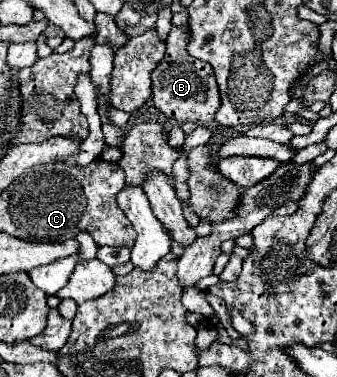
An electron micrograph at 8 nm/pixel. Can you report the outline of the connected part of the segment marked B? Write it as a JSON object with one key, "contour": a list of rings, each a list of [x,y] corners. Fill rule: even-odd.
{"contour":[[[173,27],[167,37],[167,51],[159,67],[153,71],[153,101],[155,107],[165,113],[167,117],[175,119],[177,123],[193,121],[193,123],[209,123],[213,121],[217,109],[219,109],[219,89],[213,75],[213,69],[209,63],[203,63],[199,59],[193,59],[187,53],[189,43],[189,31],[181,27]]]}

